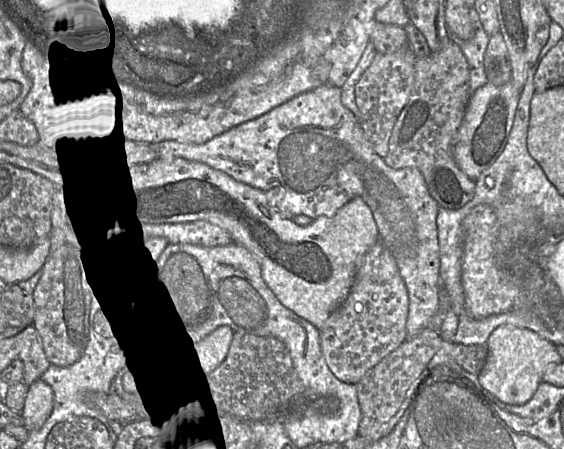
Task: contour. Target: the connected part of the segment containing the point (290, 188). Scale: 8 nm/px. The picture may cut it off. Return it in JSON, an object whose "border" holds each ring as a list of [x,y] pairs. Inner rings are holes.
{"border":[[[322,85],[314,88],[309,92],[302,93],[264,115],[247,121],[210,141],[200,145],[188,145],[177,142],[162,142],[148,146],[139,146],[139,148],[153,148],[156,152],[157,160],[162,162],[172,162],[175,165],[185,165],[187,163],[201,163],[207,165],[211,169],[220,171],[228,175],[232,179],[232,184],[220,185],[220,191],[235,201],[243,210],[254,216],[271,216],[269,208],[275,210],[282,218],[291,220],[296,215],[305,215],[312,220],[320,216],[333,216],[341,207],[355,197],[360,197],[370,208],[374,221],[379,232],[379,240],[382,241],[391,251],[397,267],[399,269],[402,280],[404,281],[405,291],[408,298],[408,316],[406,321],[407,337],[413,337],[420,331],[427,328],[428,321],[435,314],[438,308],[438,294],[435,293],[433,285],[433,270],[435,264],[435,253],[437,251],[437,231],[435,224],[435,212],[440,209],[436,206],[431,198],[425,180],[417,168],[393,169],[387,166],[384,160],[378,156],[365,138],[365,135],[357,121],[356,116],[348,110],[341,102],[341,89],[337,86]]]}

